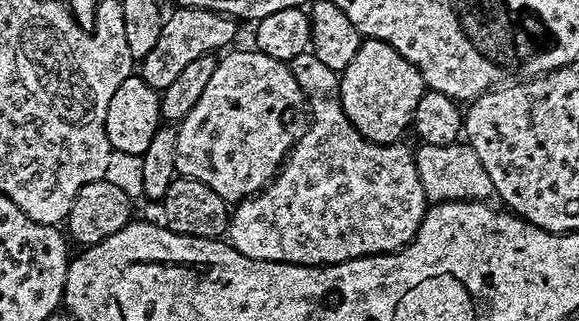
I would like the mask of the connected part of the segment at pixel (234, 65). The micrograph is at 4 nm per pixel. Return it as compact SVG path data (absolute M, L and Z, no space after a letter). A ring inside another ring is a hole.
M231 49L226 52L227 56L219 59L217 69L213 69L213 77L209 77L209 85L205 85L205 89L201 93L201 97L197 97L197 105L193 105L193 109L189 109L189 113L178 124L177 130L177 161L175 162L176 172L184 179L196 179L205 185L209 185L209 189L213 189L213 193L217 193L221 198L228 201L238 201L250 196L252 193L264 188L272 179L275 178L276 171L279 170L282 162L287 157L287 152L292 146L292 136L287 136L287 127L283 124L283 114L286 113L287 107L291 107L299 99L299 83L295 80L295 75L290 71L288 64L282 59L274 59L265 53L254 49L248 51L235 51Z

